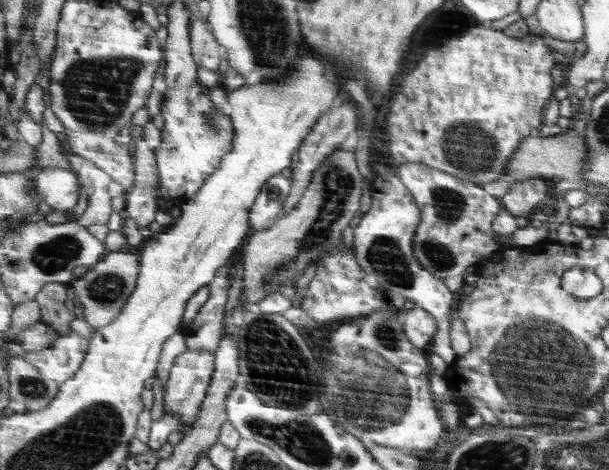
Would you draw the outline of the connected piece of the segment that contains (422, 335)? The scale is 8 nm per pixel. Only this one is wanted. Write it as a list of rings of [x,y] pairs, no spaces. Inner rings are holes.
[[[416,307],[408,310],[406,316],[402,318],[402,326],[404,326],[406,338],[410,340],[410,344],[416,348],[428,346],[428,342],[436,334],[436,321],[429,312],[422,308]]]

